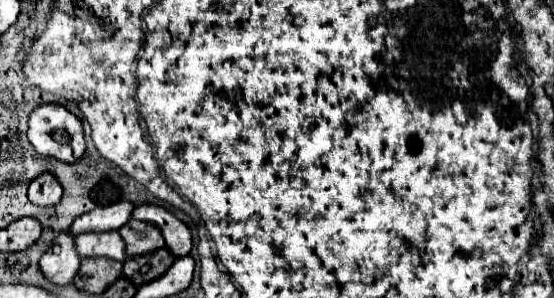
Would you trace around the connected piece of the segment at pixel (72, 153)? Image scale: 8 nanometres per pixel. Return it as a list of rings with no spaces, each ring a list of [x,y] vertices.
[[[42,104],[32,110],[30,122],[28,122],[28,140],[32,142],[32,146],[36,148],[38,154],[52,156],[66,164],[74,164],[78,158],[82,158],[82,154],[86,150],[80,118],[76,118],[62,104]]]

